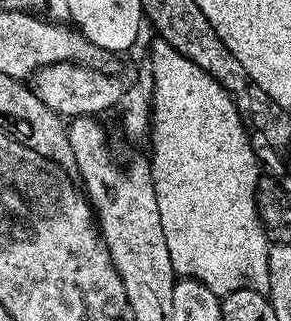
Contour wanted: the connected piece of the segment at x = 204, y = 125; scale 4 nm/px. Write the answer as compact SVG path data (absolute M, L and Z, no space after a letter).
M174 52L166 53L155 54L149 59L149 65L155 77L155 99L149 139L149 146L151 146L149 161L151 164L153 188L157 192L157 208L161 212L161 228L165 228L165 244L169 244L169 260L173 260L173 268L179 278L197 280L201 284L205 284L205 288L209 288L209 292L220 296L248 289L249 284L266 284L269 280L269 243L267 234L259 222L259 213L255 207L254 191L259 183L261 171L259 171L259 162L255 159L255 150L247 143L249 131L243 125L233 100L227 95L225 88L221 88L221 84L217 84L205 71L197 68L197 64L185 60L185 56Z

